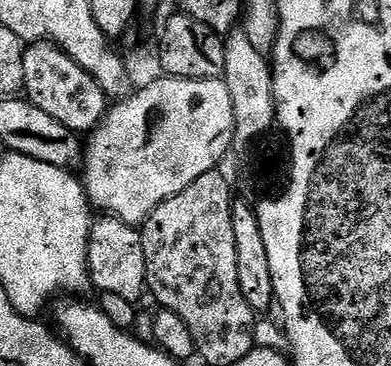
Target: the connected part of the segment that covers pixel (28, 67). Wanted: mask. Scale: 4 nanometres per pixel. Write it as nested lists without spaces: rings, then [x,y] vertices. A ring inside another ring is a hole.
[[[33,43],[23,52],[23,64],[23,91],[37,109],[49,113],[49,117],[61,121],[65,129],[76,133],[90,133],[98,127],[109,110],[109,97],[101,85],[97,85],[97,81],[93,81],[93,77],[69,57],[69,53],[62,51],[56,43]]]

